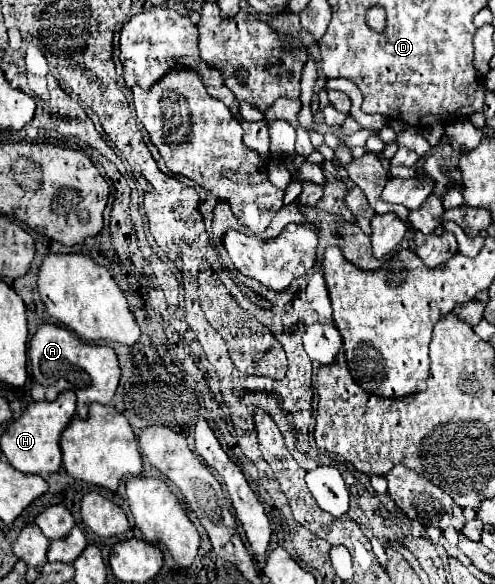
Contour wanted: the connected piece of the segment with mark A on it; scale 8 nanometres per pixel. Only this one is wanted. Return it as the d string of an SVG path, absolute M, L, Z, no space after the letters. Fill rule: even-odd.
M41 325L29 343L29 357L33 367L33 377L45 387L45 395L49 401L55 401L61 391L75 391L77 395L77 415L87 419L91 403L111 403L121 369L117 363L117 355L107 345L85 345L71 331L59 325ZM67 373L67 375L63 375ZM83 377L83 379L81 379Z

